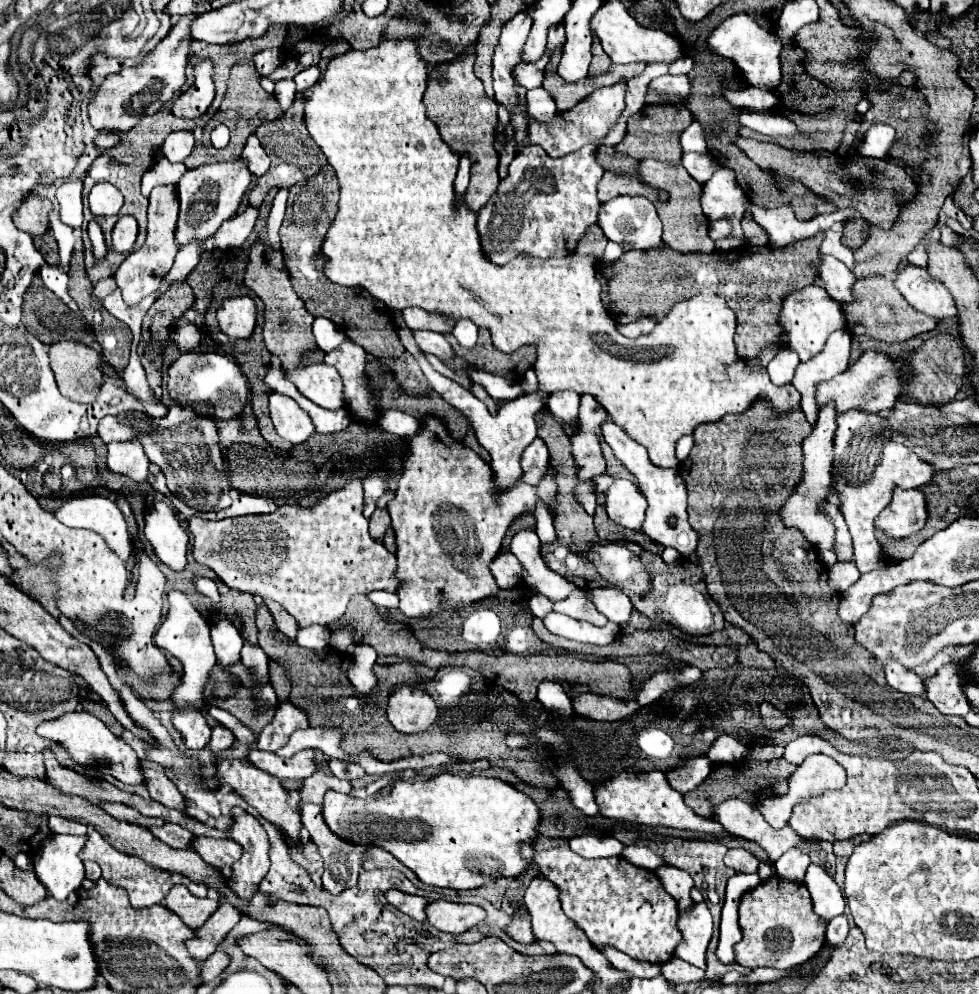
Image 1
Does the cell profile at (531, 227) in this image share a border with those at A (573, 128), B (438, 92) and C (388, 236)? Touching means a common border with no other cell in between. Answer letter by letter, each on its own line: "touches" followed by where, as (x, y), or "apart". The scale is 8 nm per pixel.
A: touches (560, 155)
B: touches (491, 196)
C: touches (517, 256)

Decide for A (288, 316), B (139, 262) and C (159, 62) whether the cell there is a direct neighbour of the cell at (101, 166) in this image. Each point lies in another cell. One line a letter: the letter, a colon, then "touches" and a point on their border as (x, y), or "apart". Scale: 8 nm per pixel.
A: apart
B: touches (146, 225)
C: touches (150, 115)

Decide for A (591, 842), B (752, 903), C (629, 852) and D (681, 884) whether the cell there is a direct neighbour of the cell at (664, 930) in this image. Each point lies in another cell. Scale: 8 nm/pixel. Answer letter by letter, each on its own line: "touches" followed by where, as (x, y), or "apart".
A: touches (588, 857)
B: apart
C: touches (635, 864)
D: touches (666, 891)

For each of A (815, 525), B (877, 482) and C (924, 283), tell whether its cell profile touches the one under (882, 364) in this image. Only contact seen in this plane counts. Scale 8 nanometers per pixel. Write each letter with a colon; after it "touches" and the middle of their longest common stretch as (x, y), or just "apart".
A: touches (832, 404)
B: touches (855, 408)
C: apart

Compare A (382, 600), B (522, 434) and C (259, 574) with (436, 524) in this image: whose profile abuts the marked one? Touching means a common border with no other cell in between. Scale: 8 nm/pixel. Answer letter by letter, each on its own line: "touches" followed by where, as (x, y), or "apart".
A: touches (398, 600)
B: touches (495, 480)
C: touches (395, 574)

